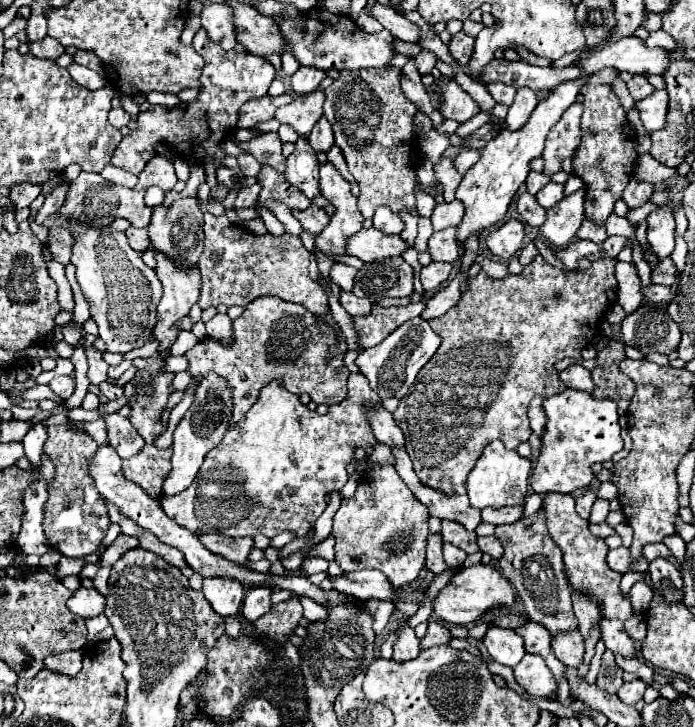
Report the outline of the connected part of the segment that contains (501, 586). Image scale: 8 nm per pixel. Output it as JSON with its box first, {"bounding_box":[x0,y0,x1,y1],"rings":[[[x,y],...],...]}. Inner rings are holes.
{"bounding_box":[434,563,516,627],"rings":[[[480,563],[480,565],[472,565],[468,569],[462,569],[440,591],[440,595],[434,599],[434,613],[444,623],[466,627],[474,621],[478,621],[484,613],[488,613],[492,609],[500,609],[500,607],[512,607],[514,603],[516,603],[516,593],[512,589],[510,581],[506,581],[494,567]]]}

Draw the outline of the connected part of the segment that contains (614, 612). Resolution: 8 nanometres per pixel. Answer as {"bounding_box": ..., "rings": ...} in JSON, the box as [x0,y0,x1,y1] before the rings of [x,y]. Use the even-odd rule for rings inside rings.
{"bounding_box":[542,493,632,619],"rings":[[[548,493],[544,503],[542,503],[544,511],[546,511],[546,519],[548,519],[548,531],[554,539],[554,543],[562,549],[564,555],[564,565],[566,565],[566,575],[568,581],[574,589],[582,591],[582,593],[592,593],[598,597],[598,605],[604,607],[604,617],[610,619],[628,619],[632,617],[632,605],[630,605],[630,597],[620,593],[620,573],[612,571],[606,563],[606,553],[608,553],[608,545],[604,543],[604,539],[594,537],[588,529],[588,521],[584,521],[582,517],[578,517],[576,509],[574,509],[574,499],[572,495],[564,495],[564,493]]]}

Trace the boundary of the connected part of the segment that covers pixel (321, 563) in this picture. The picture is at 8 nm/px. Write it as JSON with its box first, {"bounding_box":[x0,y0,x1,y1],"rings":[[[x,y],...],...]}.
{"bounding_box":[300,557,328,575],"rings":[[[308,557],[304,559],[304,563],[300,565],[300,569],[306,573],[306,575],[312,575],[312,573],[326,573],[328,571],[328,559],[324,557]]]}

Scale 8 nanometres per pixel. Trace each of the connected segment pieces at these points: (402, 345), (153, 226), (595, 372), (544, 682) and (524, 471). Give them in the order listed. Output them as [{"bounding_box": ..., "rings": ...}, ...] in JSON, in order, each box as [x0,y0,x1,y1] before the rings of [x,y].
[{"bounding_box":[356,317,442,399],"rings":[[[414,317],[412,321],[406,321],[394,333],[390,333],[380,345],[360,351],[356,357],[356,365],[360,373],[368,377],[370,387],[378,393],[380,399],[388,399],[388,397],[402,399],[408,393],[408,387],[414,383],[418,371],[438,351],[440,341],[442,339],[430,329],[428,321],[424,321],[422,317]]]},{"bounding_box":[148,197,202,265],"rings":[[[196,197],[178,199],[170,207],[164,207],[162,203],[152,207],[152,221],[148,227],[150,233],[150,247],[162,251],[166,257],[180,265],[194,265],[202,253],[202,211]]]},{"bounding_box":[590,341,634,415],"rings":[[[610,341],[604,345],[604,349],[596,355],[596,365],[590,371],[594,381],[592,395],[596,399],[614,399],[618,403],[618,413],[626,415],[626,409],[630,405],[630,399],[634,395],[634,381],[630,377],[622,375],[618,369],[618,363],[624,359],[624,347],[620,341]]]},{"bounding_box":[514,653,558,699],"rings":[[[526,653],[524,659],[514,667],[514,675],[516,675],[518,685],[528,695],[538,697],[538,699],[552,699],[558,689],[558,681],[554,679],[548,665],[538,655]]]},{"bounding_box":[466,441,532,509],"rings":[[[492,441],[482,451],[476,467],[466,479],[466,491],[472,507],[486,509],[486,507],[506,507],[506,505],[522,505],[528,495],[528,477],[532,471],[532,463],[520,457],[516,451],[508,451],[502,441]]]}]

